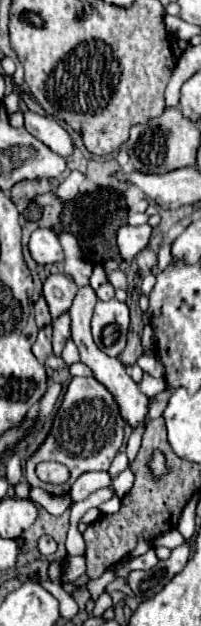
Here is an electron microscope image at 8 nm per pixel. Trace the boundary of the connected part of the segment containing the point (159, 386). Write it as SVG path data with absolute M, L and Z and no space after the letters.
M144 375L142 383L140 383L140 389L146 397L156 397L160 391L166 389L166 383L164 383L164 379L154 379L150 375Z

